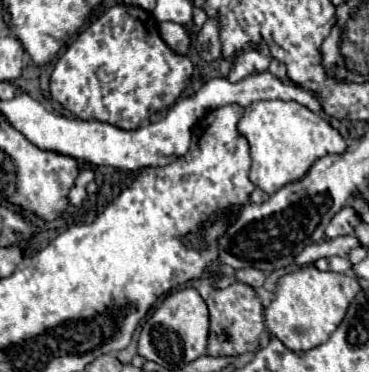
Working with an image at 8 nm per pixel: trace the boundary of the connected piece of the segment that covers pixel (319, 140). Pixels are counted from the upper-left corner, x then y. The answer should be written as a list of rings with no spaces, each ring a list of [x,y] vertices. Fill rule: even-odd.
[[[296,101],[250,103],[238,127],[250,143],[250,181],[268,195],[274,195],[288,183],[300,181],[316,159],[332,153],[344,153],[348,147],[338,129],[334,129],[326,119],[312,113],[304,105],[298,105]]]

